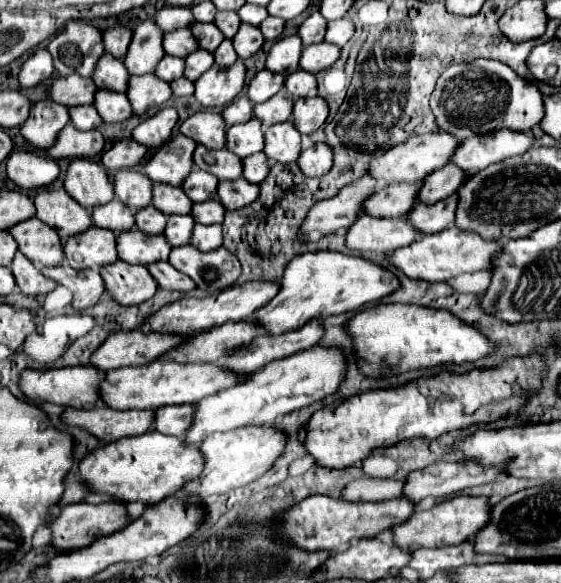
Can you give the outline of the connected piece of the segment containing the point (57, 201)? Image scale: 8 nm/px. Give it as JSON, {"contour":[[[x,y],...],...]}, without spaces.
{"contour":[[[64,189],[40,191],[34,197],[34,207],[36,217],[52,227],[60,237],[70,237],[92,227],[92,217],[88,217],[90,211],[68,197]]]}

